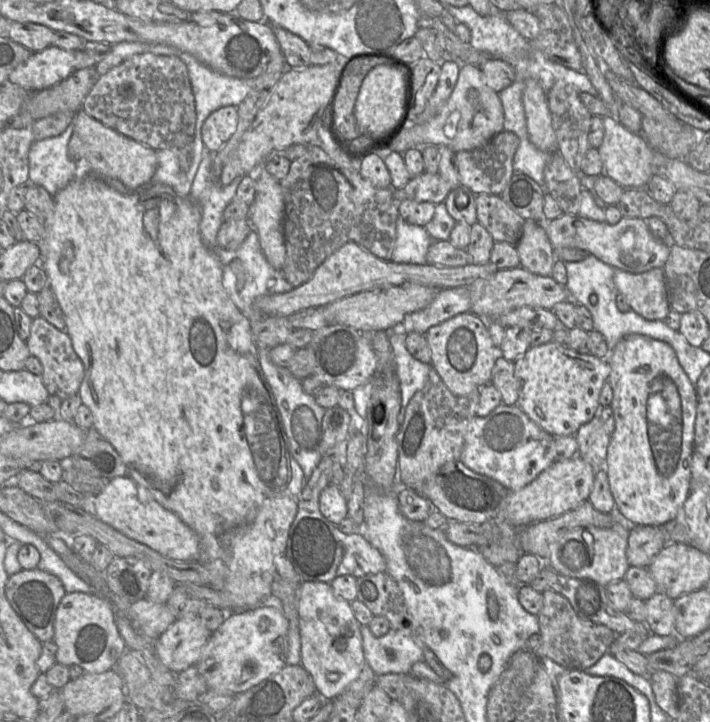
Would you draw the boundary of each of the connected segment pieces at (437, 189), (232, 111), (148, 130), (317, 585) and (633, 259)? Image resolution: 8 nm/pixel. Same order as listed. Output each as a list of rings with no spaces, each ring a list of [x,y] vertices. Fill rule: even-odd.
[[[423,172],[411,177],[404,187],[393,190],[393,196],[398,202],[409,199],[439,204],[445,201],[452,188],[439,173]]]
[[[225,106],[212,112],[203,123],[203,143],[211,153],[217,152],[235,133],[238,123],[236,106]]]
[[[152,53],[136,54],[121,64],[111,68],[108,72],[100,75],[85,97],[81,109],[84,110],[89,116],[98,120],[106,127],[109,127],[118,133],[140,142],[154,150],[172,150],[178,158],[180,169],[187,171],[192,160],[192,142],[194,141],[195,123],[196,123],[196,110],[195,99],[192,92],[191,82],[185,63],[176,56],[155,55]]]
[[[315,581],[301,584],[298,619],[300,664],[311,675],[317,694],[324,700],[333,700],[358,678],[366,663],[361,624],[355,618],[350,602],[337,597],[330,583]]]
[[[563,214],[545,223],[548,238],[556,248],[578,248],[602,262],[629,273],[642,273],[652,268],[663,268],[670,254],[670,246],[655,237],[646,220],[622,217],[617,224],[598,222],[579,215]]]

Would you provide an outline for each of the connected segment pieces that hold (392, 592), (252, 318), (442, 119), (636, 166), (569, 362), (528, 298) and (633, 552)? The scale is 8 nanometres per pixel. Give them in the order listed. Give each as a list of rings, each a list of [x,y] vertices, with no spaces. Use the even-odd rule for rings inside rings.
[[[386,572],[357,578],[356,587],[356,600],[362,602],[374,616],[387,618],[390,628],[399,630],[410,624],[404,596],[396,581]]]
[[[255,229],[251,230],[239,248],[235,250],[226,250],[219,247],[216,248],[213,253],[218,257],[223,265],[222,282],[224,288],[241,313],[249,319],[253,333],[253,324],[259,323],[263,317],[267,316],[255,309],[255,300],[264,295],[286,293],[291,291],[294,287],[283,277],[280,271],[276,270],[267,261],[261,250],[259,238]],[[234,259],[239,259],[245,268],[245,283],[241,290],[237,290],[237,277],[230,267],[230,263]]]
[[[461,63],[455,88],[442,109],[427,122],[410,123],[386,152],[404,153],[408,149],[425,146],[446,146],[454,152],[474,150],[504,131],[503,126],[504,112],[499,94],[486,85],[478,65]]]
[[[611,115],[603,117],[604,138],[598,148],[603,163],[603,174],[623,188],[644,188],[653,175],[653,149],[639,133],[632,133]]]
[[[550,341],[530,347],[514,361],[518,407],[542,430],[554,437],[575,435],[601,409],[599,396],[610,375],[607,359],[580,354],[568,346]]]
[[[521,266],[498,270],[487,278],[478,279],[468,286],[468,291],[470,311],[486,320],[521,307],[552,310],[557,303],[570,299],[566,286],[557,283],[551,276],[533,274]]]
[[[635,525],[630,529],[626,548],[629,566],[648,568],[668,543],[666,527]]]

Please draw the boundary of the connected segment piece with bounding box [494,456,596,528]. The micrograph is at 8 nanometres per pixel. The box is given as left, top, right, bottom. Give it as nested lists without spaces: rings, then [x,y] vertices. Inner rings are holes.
[[[575,456],[565,461],[554,461],[530,484],[518,491],[509,492],[500,509],[499,517],[494,520],[504,520],[516,528],[523,528],[574,510],[588,500],[594,484],[595,474],[596,470],[580,456]]]

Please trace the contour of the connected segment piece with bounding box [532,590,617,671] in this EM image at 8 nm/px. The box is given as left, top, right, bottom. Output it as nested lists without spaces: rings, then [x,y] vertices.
[[[552,590],[542,592],[543,606],[537,615],[541,644],[532,653],[539,658],[549,658],[566,670],[585,671],[593,666],[616,639],[617,634],[610,628],[580,619],[570,602]]]

